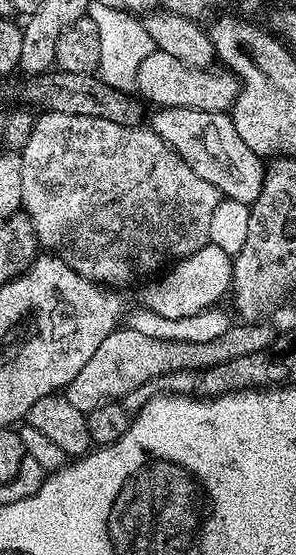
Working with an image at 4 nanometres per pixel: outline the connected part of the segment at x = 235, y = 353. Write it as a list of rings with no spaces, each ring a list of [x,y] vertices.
[[[237,322],[230,326],[219,338],[211,342],[179,342],[178,340],[159,340],[147,338],[147,334],[139,334],[139,330],[131,330],[127,326],[118,326],[91,354],[84,364],[83,370],[71,378],[71,382],[63,389],[63,394],[75,410],[87,413],[95,410],[100,404],[117,402],[129,391],[143,386],[153,377],[167,375],[181,369],[204,370],[231,362],[231,358],[243,358],[243,354],[253,354],[255,350],[263,350],[273,341],[275,329],[269,322],[247,324]]]

